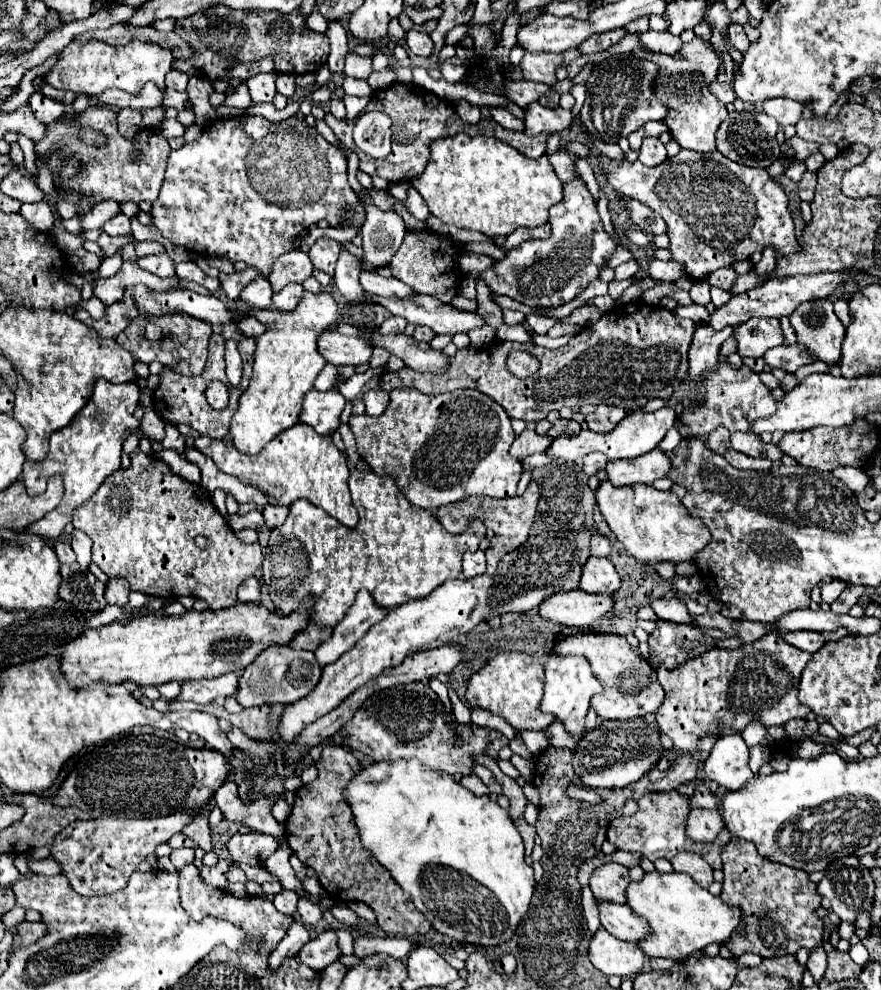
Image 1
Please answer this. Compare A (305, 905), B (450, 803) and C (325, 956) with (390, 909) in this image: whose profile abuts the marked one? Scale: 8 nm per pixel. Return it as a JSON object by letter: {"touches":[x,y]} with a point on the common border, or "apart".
{"A":{"touches":[331,899]},"B":{"touches":[377,859]},"C":"apart"}

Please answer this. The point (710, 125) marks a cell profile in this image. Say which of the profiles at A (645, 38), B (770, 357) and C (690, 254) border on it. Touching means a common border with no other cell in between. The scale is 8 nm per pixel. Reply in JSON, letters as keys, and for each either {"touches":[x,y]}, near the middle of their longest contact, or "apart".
{"A":{"touches":[667,53]},"B":"apart","C":{"touches":[698,151]}}

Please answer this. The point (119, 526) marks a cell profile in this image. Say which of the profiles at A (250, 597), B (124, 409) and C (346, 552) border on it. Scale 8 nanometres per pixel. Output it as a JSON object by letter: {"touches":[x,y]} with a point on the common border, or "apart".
{"A":{"touches":[241,584]},"B":{"touches":[94,493]},"C":{"touches":[262,561]}}

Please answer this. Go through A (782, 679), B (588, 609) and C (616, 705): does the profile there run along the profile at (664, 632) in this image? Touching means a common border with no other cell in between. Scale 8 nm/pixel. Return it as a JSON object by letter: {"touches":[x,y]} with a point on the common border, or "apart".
{"A":{"touches":[685,660]},"B":"apart","C":{"touches":[651,666]}}

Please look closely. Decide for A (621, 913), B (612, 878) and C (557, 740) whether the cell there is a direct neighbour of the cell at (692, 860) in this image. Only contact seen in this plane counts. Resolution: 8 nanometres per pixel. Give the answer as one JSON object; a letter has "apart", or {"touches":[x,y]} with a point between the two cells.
{"A":"apart","B":"apart","C":"apart"}

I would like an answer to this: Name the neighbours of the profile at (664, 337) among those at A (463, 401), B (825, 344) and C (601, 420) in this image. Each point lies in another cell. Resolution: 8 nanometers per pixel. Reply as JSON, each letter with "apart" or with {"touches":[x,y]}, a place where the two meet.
{"A":{"touches":[456,389]},"B":"apart","C":{"touches":[613,406]}}

